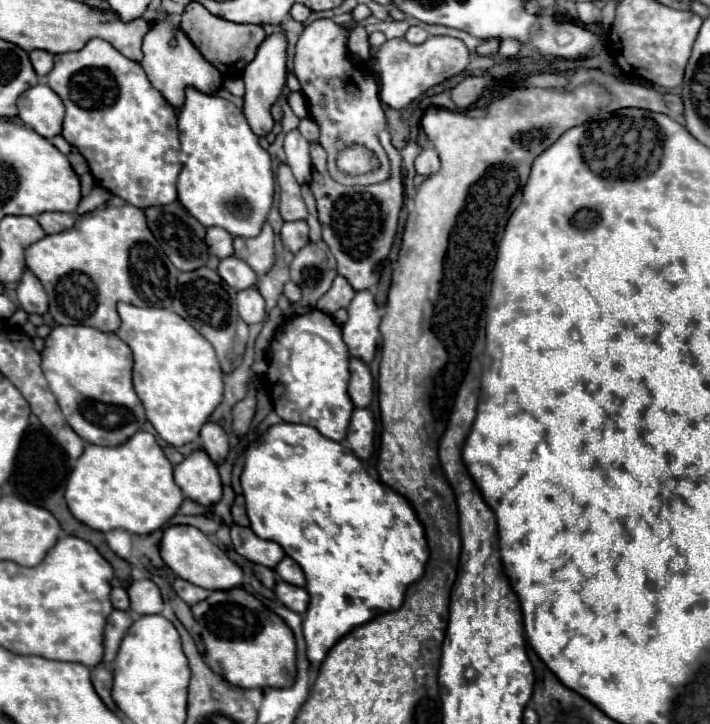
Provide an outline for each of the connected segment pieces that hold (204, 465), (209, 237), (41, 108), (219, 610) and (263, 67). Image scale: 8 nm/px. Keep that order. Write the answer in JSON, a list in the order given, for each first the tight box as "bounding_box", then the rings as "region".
[{"bounding_box":[174,448,222,506],"region":[[[202,448],[194,450],[174,466],[174,480],[182,488],[184,496],[198,504],[212,506],[222,498],[218,468]]]},{"bounding_box":[206,228,232,258],"region":[[[208,228],[206,230],[206,244],[212,254],[218,258],[226,258],[232,254],[232,236],[224,228]]]},{"bounding_box":[18,84,64,138],"region":[[[36,84],[18,98],[18,118],[44,138],[54,138],[62,130],[64,104],[48,84]]]},{"bounding_box":[192,588,296,688],"region":[[[244,588],[218,590],[192,606],[206,648],[206,664],[240,688],[288,688],[296,676],[296,644],[286,622]]]},{"bounding_box":[244,30,286,136],"region":[[[280,30],[280,32],[270,34],[262,42],[254,60],[244,70],[244,84],[246,84],[244,114],[246,114],[246,120],[248,120],[248,124],[256,136],[266,136],[272,130],[274,120],[270,116],[270,106],[282,94],[284,82],[286,82],[286,34]]]}]

